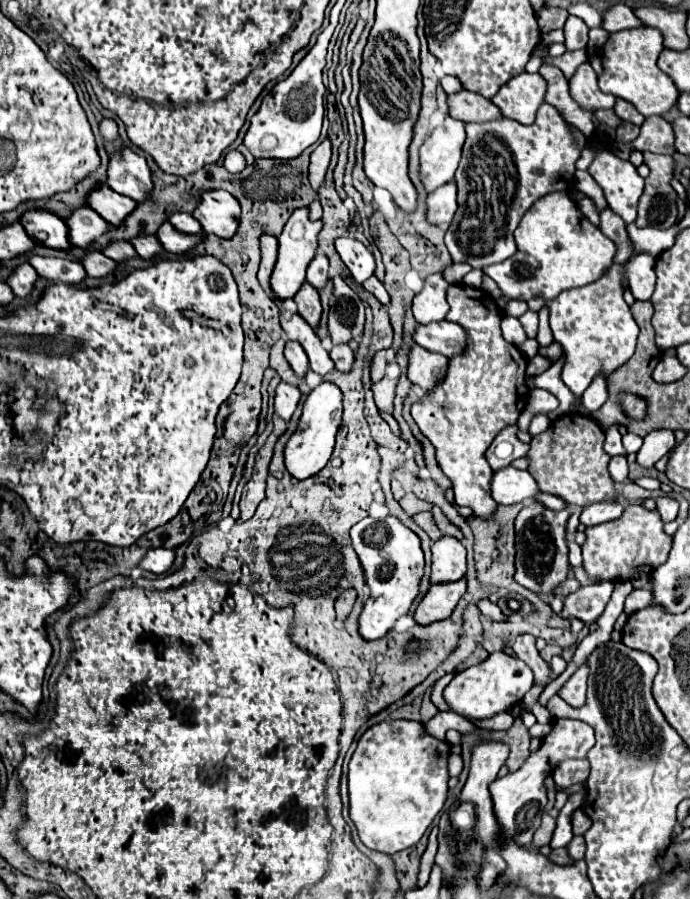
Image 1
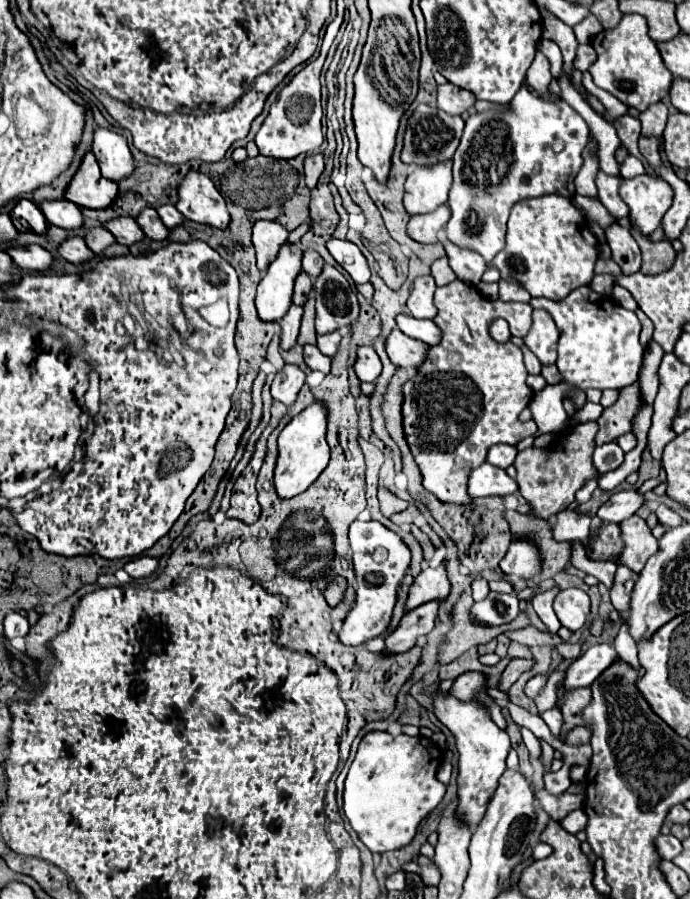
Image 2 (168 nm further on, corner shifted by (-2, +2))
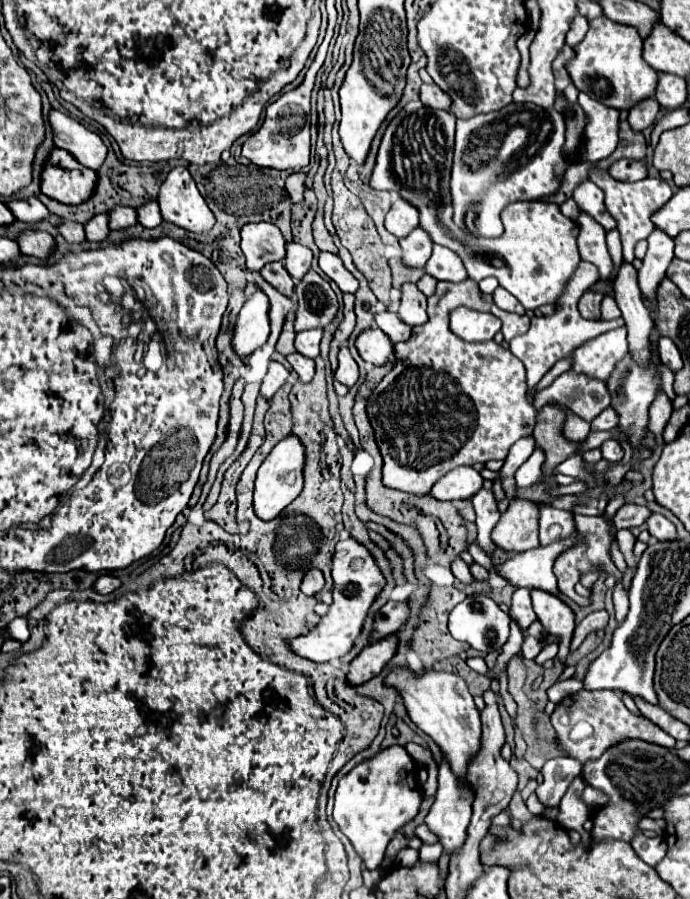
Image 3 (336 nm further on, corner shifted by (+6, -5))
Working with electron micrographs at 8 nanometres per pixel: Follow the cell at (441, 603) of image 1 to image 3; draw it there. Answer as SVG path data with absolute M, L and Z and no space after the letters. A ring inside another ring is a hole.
M390 635L386 639L380 639L378 643L370 643L368 647L364 647L362 653L350 663L346 681L356 687L376 677L382 671L382 667L392 659L396 647L398 647L396 635Z

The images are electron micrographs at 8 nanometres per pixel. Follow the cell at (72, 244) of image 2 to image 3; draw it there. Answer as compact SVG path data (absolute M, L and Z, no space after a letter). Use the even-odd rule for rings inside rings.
M22 231L14 239L22 255L34 255L46 259L54 247L54 239L46 231Z

